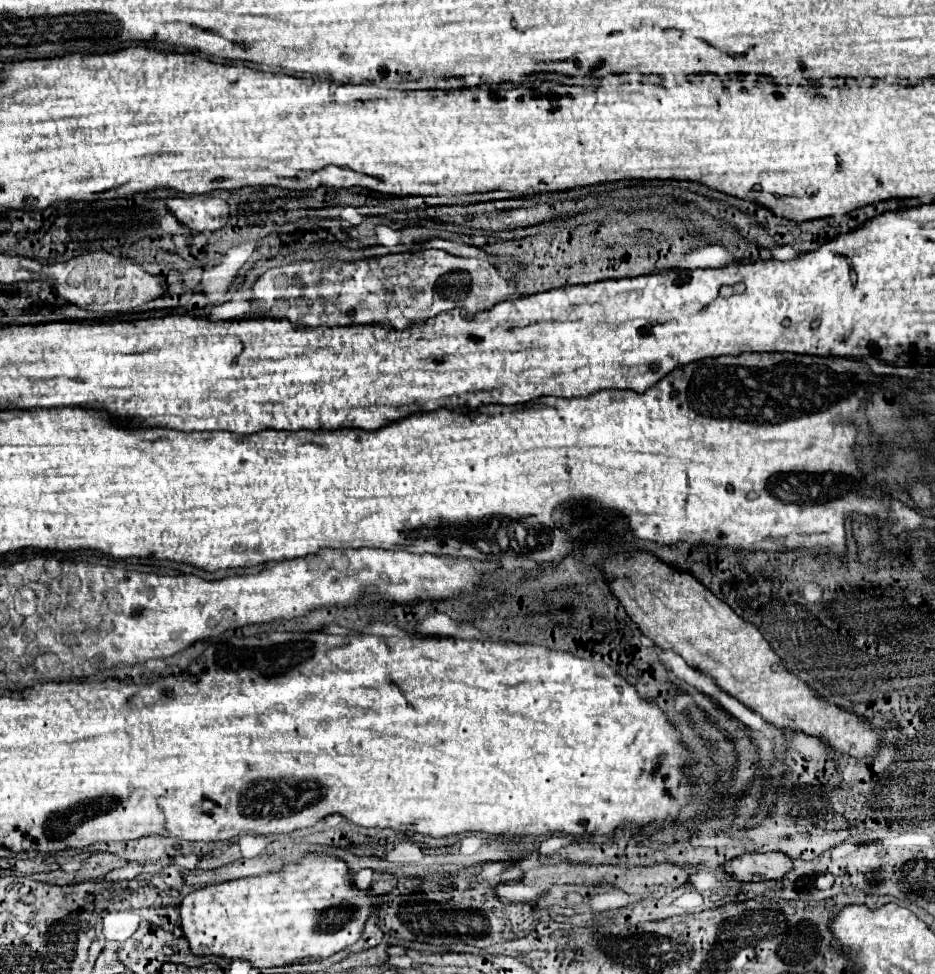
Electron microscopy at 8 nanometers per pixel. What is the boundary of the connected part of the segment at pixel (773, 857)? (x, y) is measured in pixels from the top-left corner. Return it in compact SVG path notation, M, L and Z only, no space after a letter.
M782 852L742 854L742 856L736 856L734 860L730 860L728 864L724 864L724 872L730 874L734 880L740 880L740 882L760 882L760 878L764 878L764 880L782 878L790 870L792 870L792 860L786 858L786 856L782 856Z

